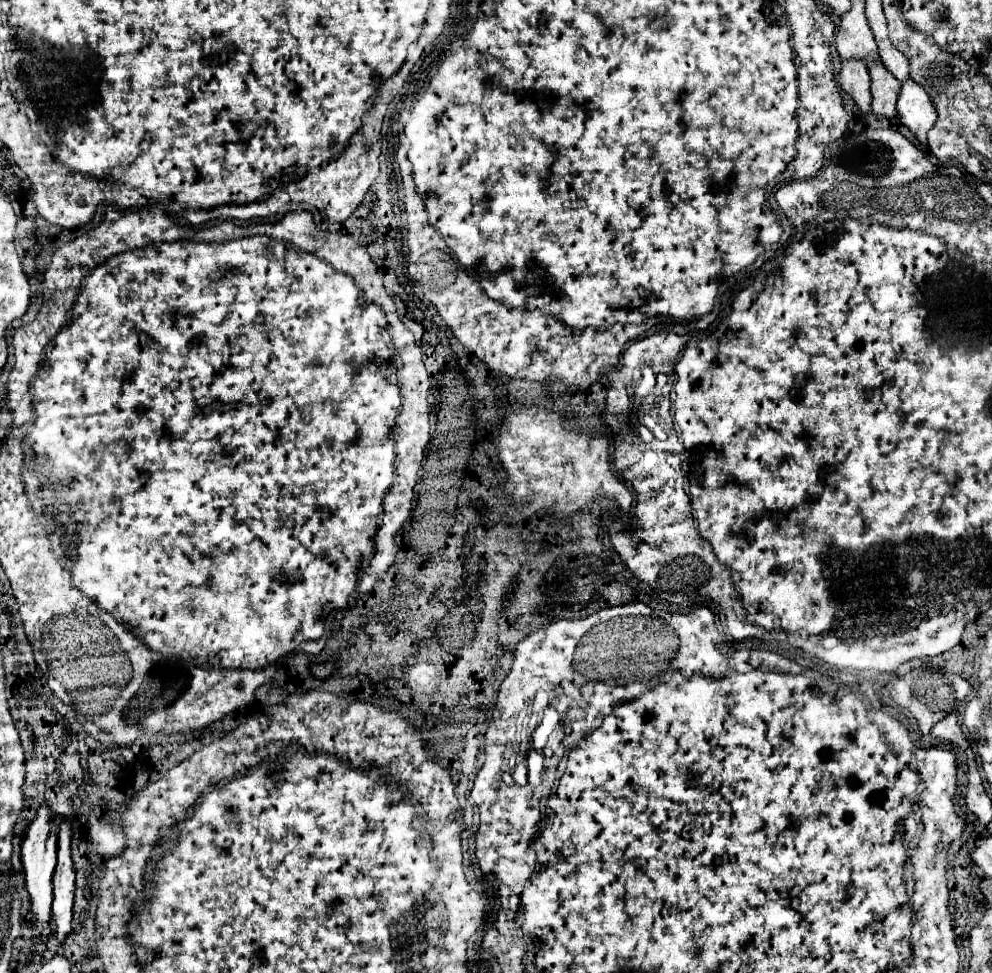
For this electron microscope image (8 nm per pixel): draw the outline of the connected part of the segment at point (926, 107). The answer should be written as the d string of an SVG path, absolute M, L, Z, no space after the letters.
M914 80L902 82L902 90L900 90L900 98L898 98L898 114L900 114L900 122L904 126L908 126L908 130L926 144L926 136L928 130L934 126L936 122L936 108L930 102L926 90L916 84Z

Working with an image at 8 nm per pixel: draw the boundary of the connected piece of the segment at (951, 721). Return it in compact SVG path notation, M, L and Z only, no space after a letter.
M954 712L948 714L944 720L940 720L940 722L932 728L932 736L942 738L942 740L948 740L948 742L952 742L952 744L956 744L956 746L962 746L962 748L968 746L966 736L964 736L962 728L958 726L958 716L956 716Z

